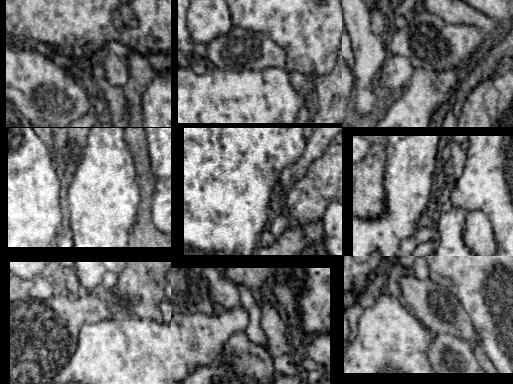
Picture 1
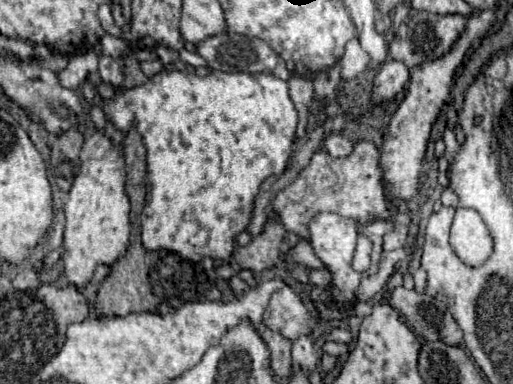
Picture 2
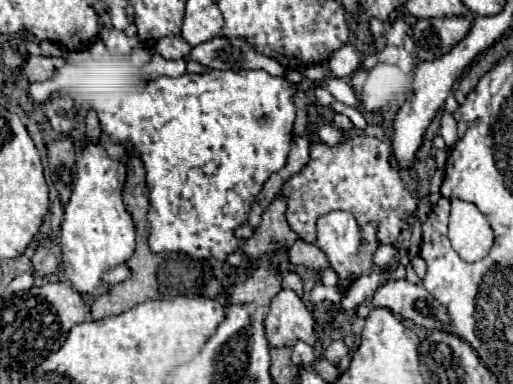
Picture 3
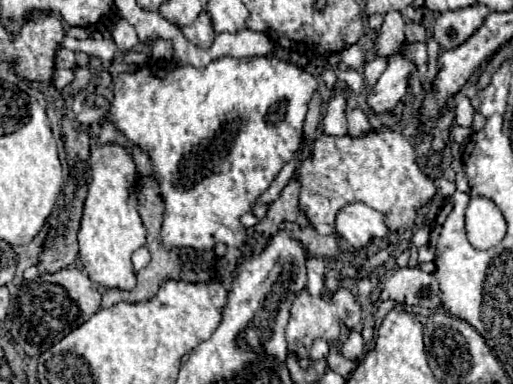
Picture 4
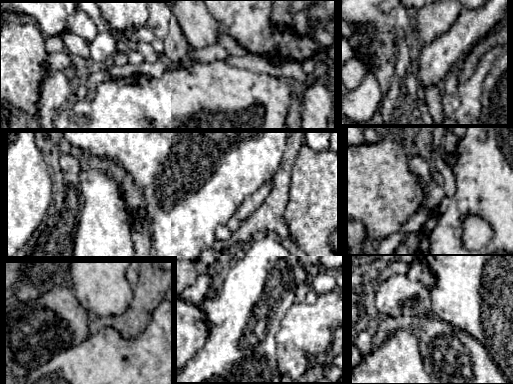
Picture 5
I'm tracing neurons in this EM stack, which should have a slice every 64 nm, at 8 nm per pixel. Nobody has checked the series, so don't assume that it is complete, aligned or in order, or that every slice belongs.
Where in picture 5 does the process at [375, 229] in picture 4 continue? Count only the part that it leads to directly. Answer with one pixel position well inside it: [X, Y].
[353, 234]

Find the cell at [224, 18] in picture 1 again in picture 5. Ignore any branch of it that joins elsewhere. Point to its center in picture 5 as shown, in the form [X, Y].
[199, 25]

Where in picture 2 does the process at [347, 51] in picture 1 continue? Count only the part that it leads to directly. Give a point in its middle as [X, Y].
[353, 61]

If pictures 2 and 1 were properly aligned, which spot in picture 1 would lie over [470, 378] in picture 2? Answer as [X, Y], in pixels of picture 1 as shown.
[476, 364]

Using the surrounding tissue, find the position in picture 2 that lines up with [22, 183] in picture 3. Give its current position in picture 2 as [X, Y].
[24, 183]

